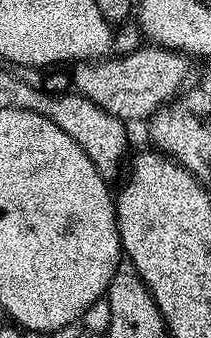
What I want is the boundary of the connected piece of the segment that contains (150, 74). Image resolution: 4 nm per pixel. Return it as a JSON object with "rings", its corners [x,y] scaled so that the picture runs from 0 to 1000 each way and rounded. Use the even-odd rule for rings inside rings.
{"rings":[[[673,136],[597,166],[540,163],[474,183],[370,186],[351,198],[365,204],[346,213],[341,257],[374,281],[431,290],[450,314],[488,314],[507,337],[545,337],[545,349],[597,361],[687,361],[768,314],[834,296],[900,246],[896,186],[900,169],[872,154]],[[592,201],[611,204],[592,213]]]}

